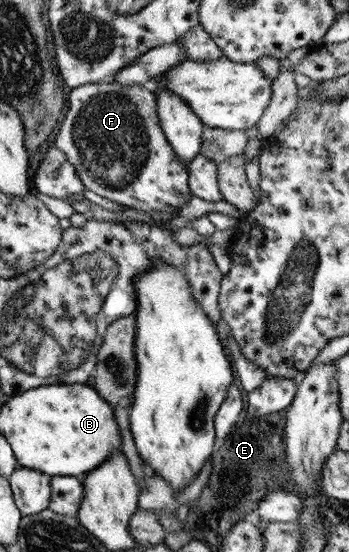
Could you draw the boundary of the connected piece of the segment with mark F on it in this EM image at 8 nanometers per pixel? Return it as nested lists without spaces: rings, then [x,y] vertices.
[[[108,79],[72,88],[67,97],[69,111],[61,123],[55,147],[66,155],[83,185],[89,191],[125,207],[146,213],[152,210],[179,213],[192,196],[188,185],[187,165],[179,161],[177,153],[169,146],[163,134],[155,91],[149,85],[117,85],[115,81]]]

